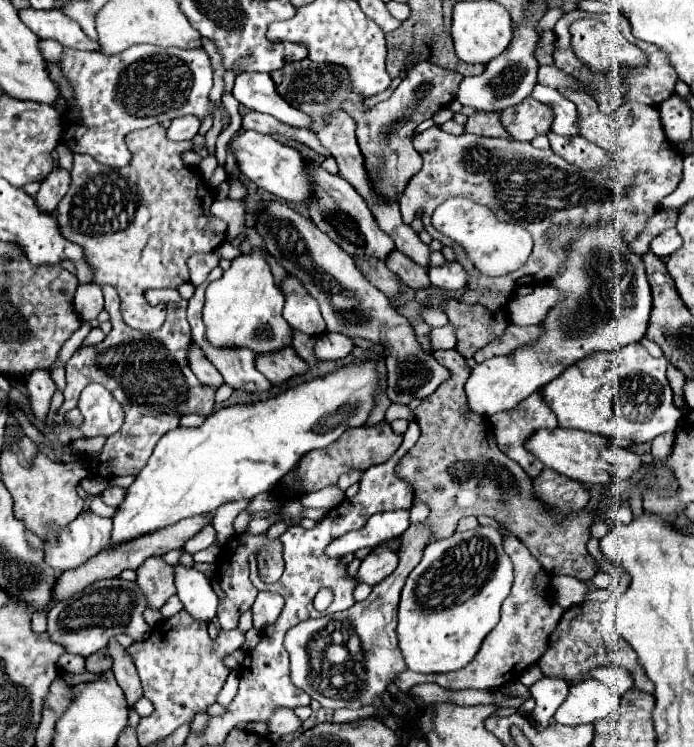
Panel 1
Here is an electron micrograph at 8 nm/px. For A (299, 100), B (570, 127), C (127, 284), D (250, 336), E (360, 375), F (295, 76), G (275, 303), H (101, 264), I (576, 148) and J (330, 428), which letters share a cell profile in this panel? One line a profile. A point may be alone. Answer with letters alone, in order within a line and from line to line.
A F
B
C H
D G
E J
I

